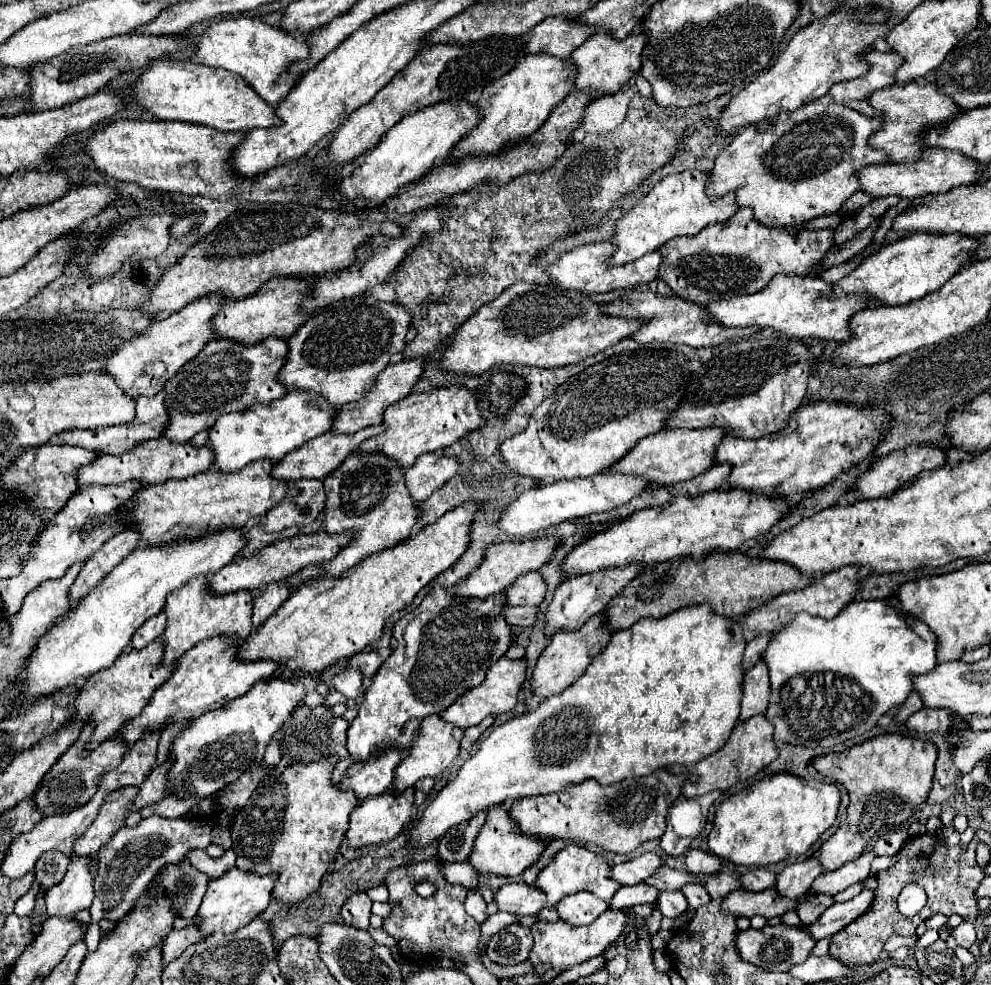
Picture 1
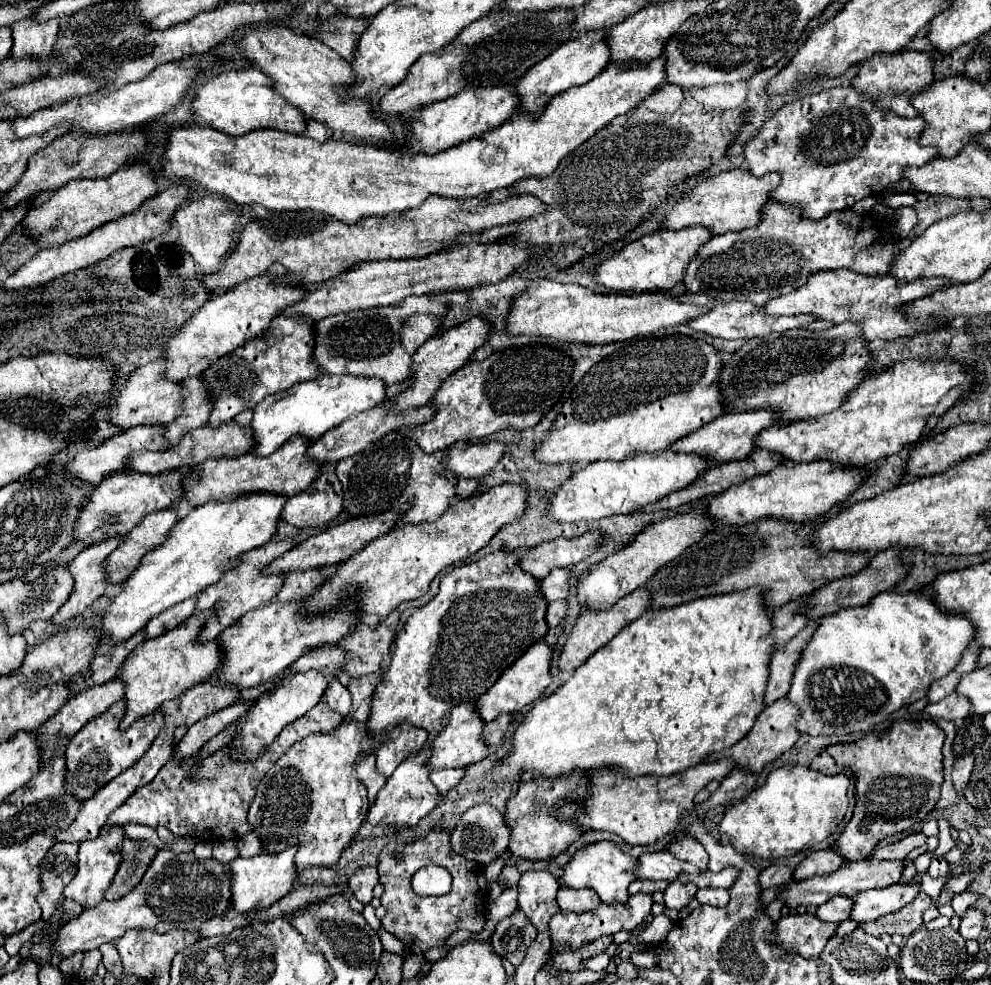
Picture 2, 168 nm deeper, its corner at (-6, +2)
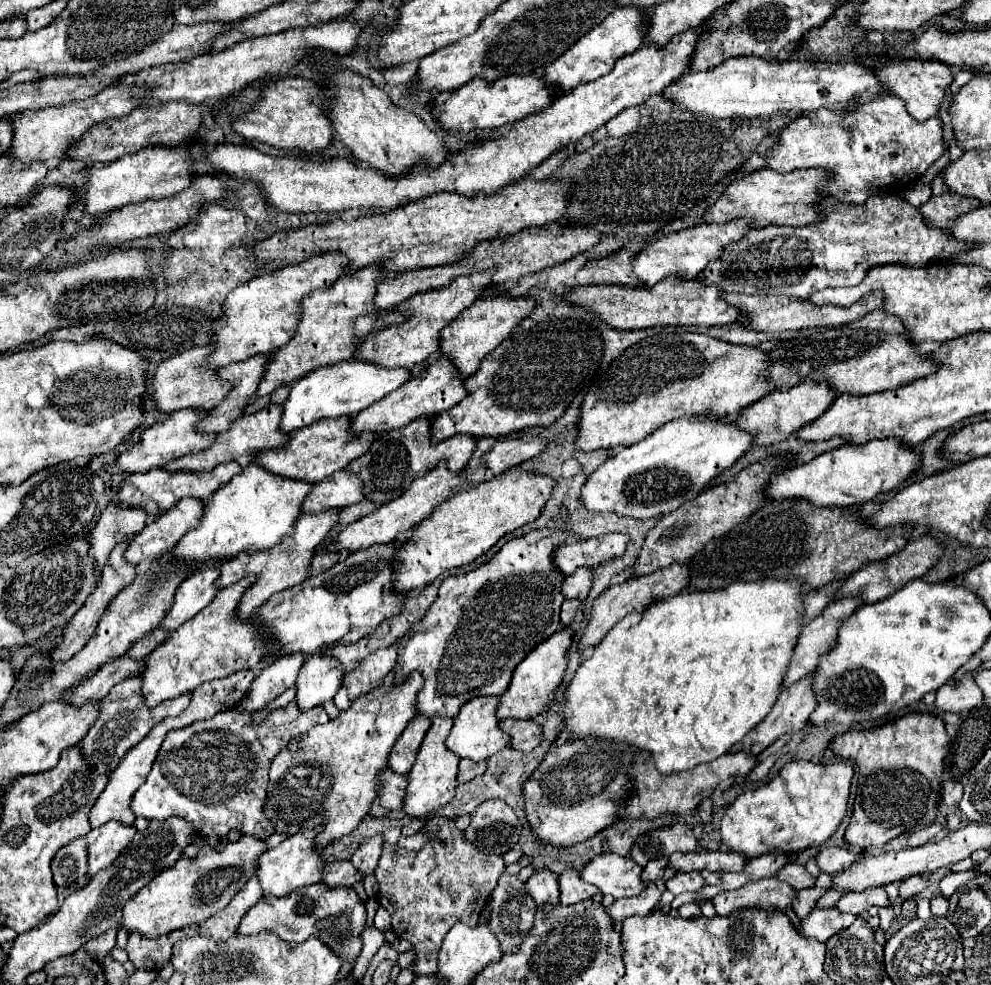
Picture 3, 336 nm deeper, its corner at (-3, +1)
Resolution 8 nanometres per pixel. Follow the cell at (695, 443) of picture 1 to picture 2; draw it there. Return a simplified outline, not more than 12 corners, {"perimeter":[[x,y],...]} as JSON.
{"perimeter":[[767,410],[725,414],[677,440],[675,452],[713,462],[741,460],[755,434],[775,422]]}

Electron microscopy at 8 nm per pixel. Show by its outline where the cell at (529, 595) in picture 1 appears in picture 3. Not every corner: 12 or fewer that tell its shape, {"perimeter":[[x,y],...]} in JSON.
{"perimeter":[[576,569],[562,583],[564,599],[584,599],[592,585],[592,569]]}

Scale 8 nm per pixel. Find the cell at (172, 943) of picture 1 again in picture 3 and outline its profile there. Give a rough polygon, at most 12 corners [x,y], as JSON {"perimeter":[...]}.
{"perimeter":[[350,861],[326,865],[322,883],[334,887],[354,887],[358,875]]}

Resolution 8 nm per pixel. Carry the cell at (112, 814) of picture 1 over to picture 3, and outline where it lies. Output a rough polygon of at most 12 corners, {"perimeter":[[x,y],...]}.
{"perimeter":[[296,703],[220,711],[166,733],[136,817],[256,839],[268,769],[328,723]]}

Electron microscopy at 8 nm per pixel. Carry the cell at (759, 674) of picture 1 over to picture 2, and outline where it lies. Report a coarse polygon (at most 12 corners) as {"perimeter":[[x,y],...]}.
{"perimeter":[[819,620],[777,648],[771,658],[771,676],[765,704],[787,696],[795,662],[803,654]]}

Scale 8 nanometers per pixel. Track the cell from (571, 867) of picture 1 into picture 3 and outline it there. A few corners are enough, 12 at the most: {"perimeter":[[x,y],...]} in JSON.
{"perimeter":[[604,853],[584,865],[580,879],[604,895],[640,895],[642,867]]}

